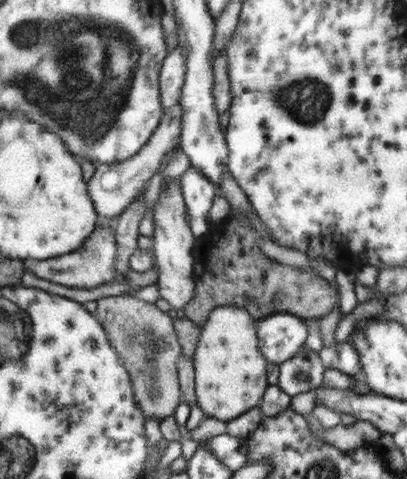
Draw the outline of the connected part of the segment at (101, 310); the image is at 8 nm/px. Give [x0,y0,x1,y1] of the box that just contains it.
[97,296,181,421]

